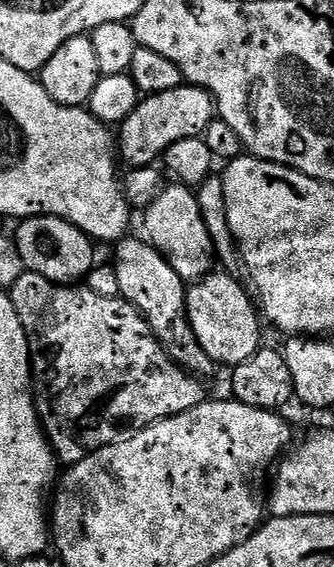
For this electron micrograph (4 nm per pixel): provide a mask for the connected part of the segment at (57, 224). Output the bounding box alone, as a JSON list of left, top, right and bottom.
[16,217,95,283]

